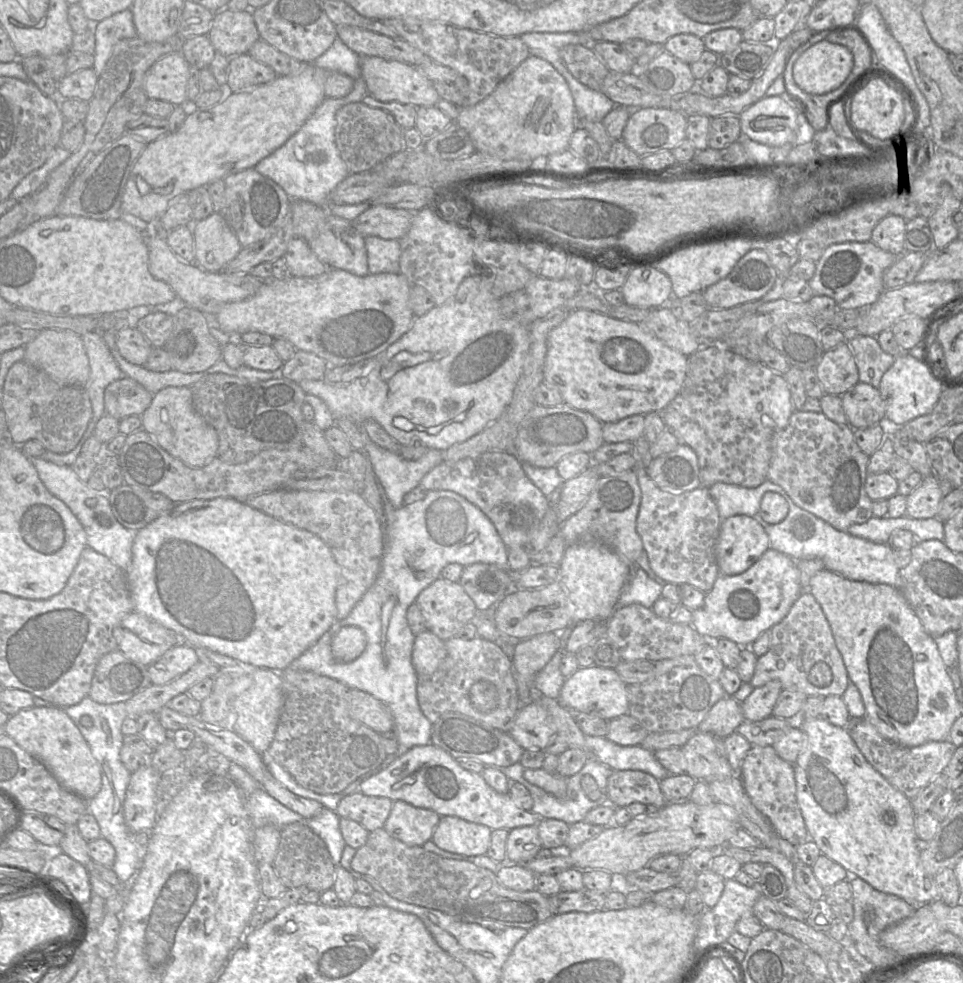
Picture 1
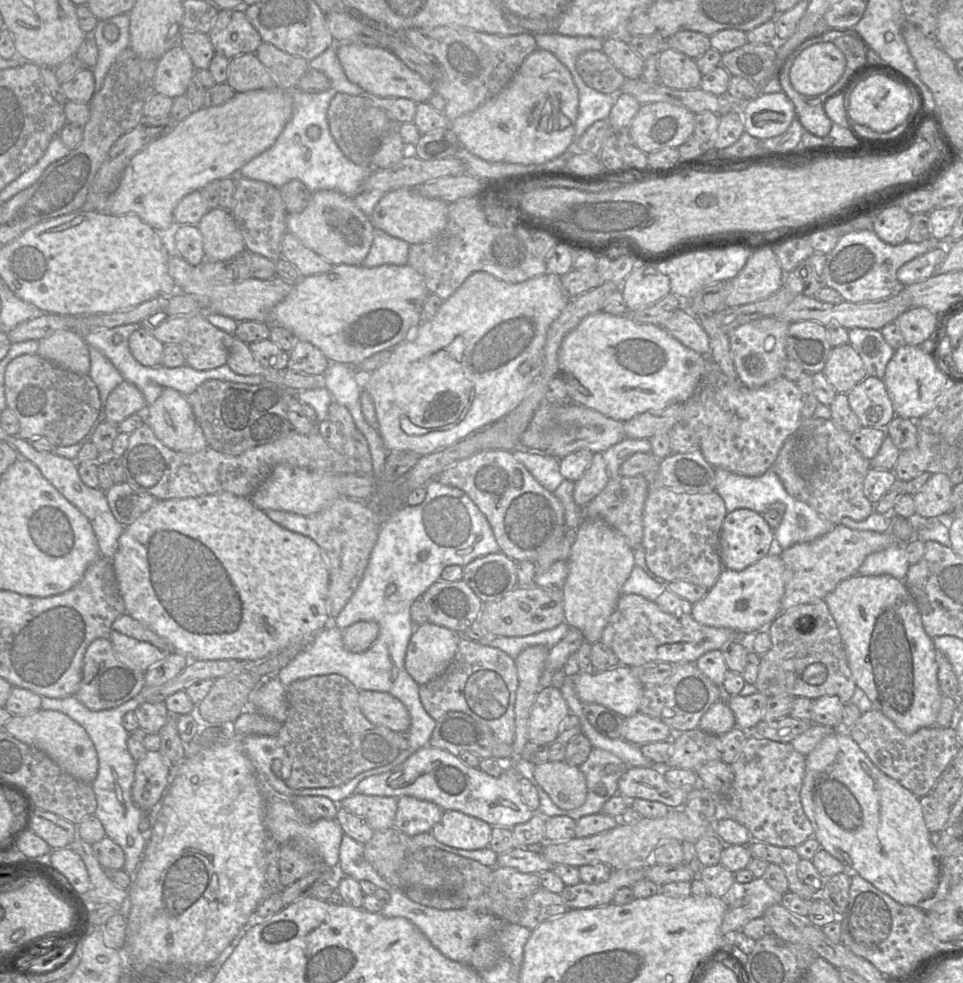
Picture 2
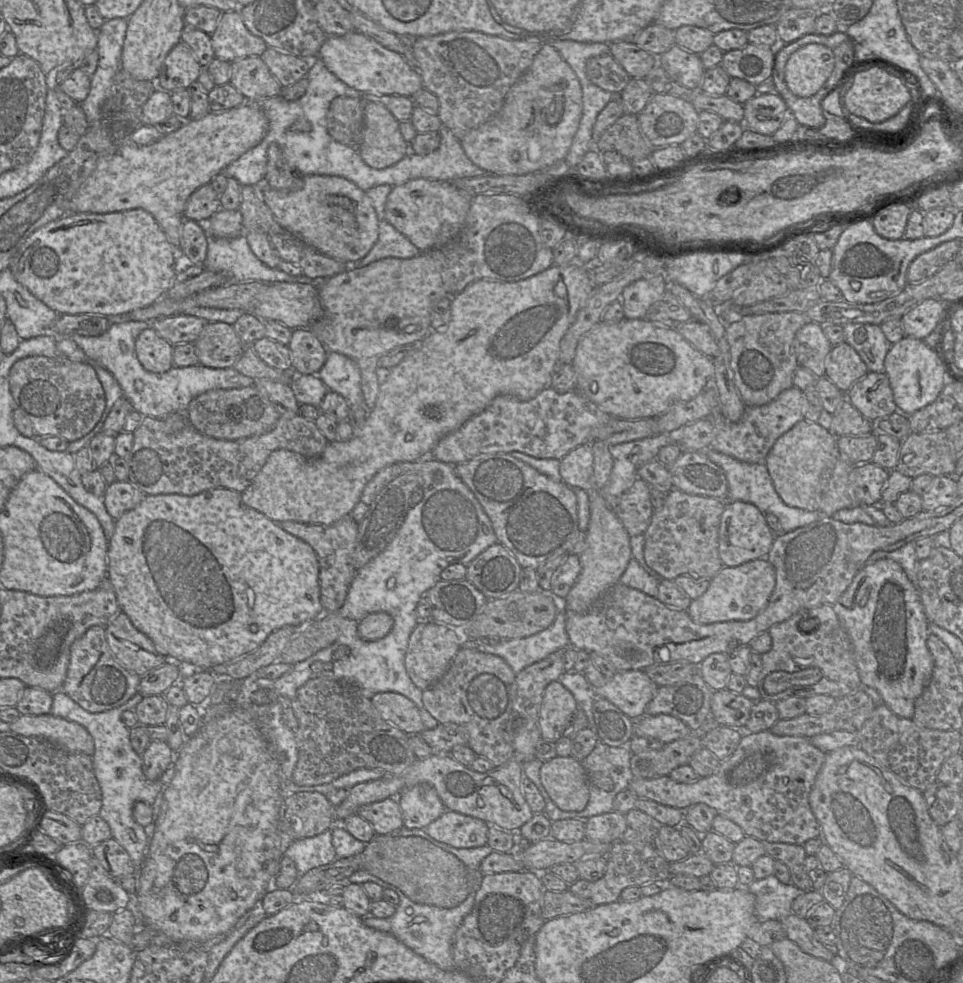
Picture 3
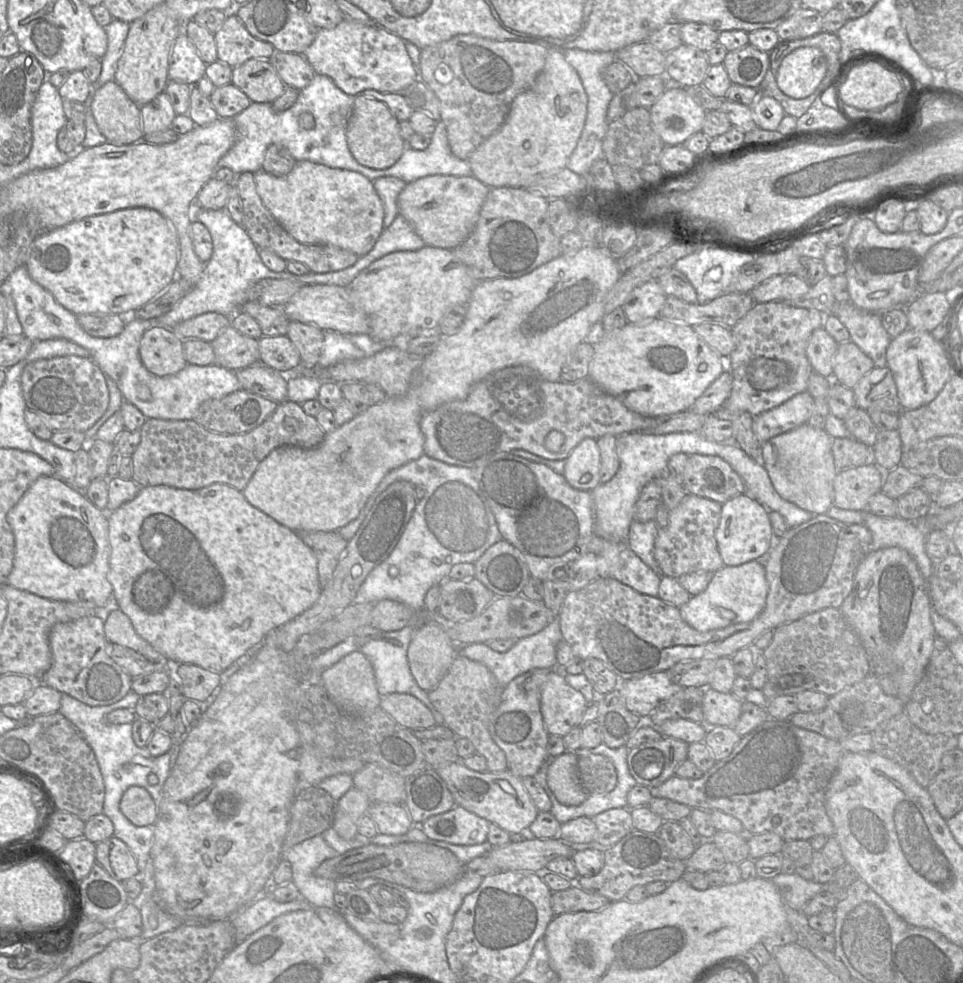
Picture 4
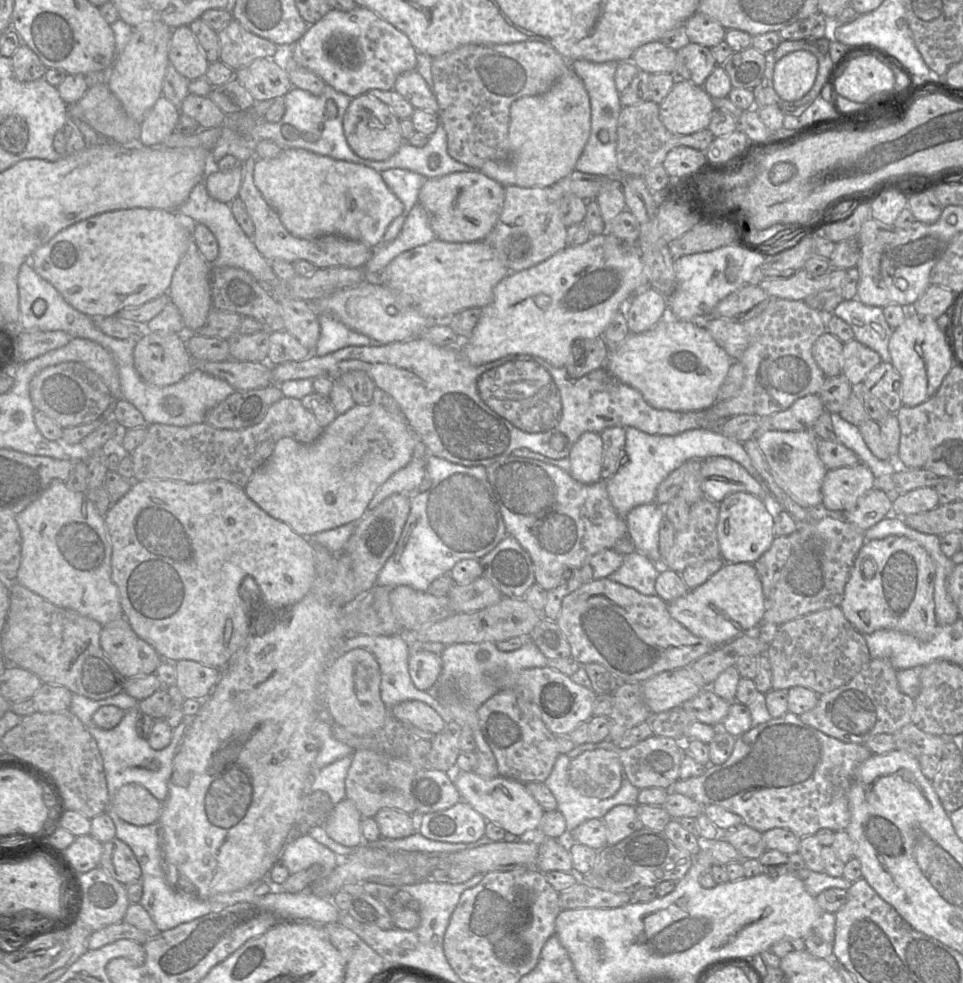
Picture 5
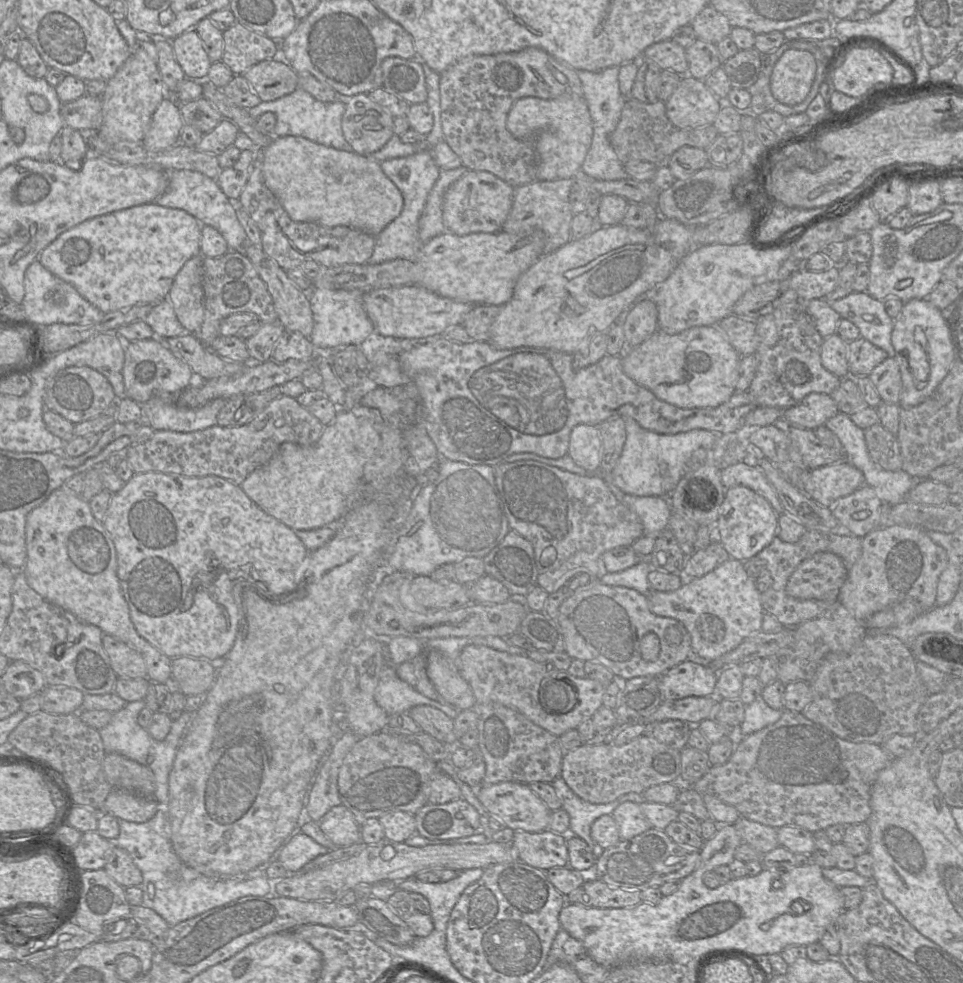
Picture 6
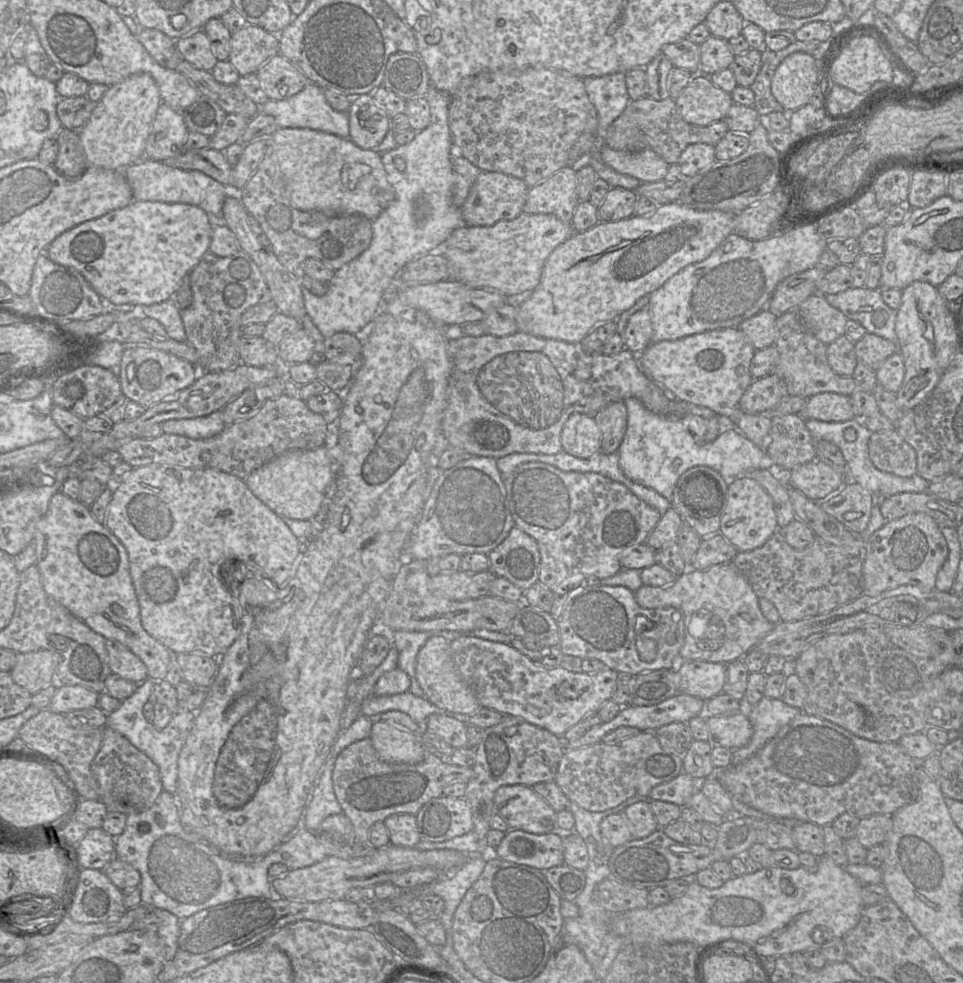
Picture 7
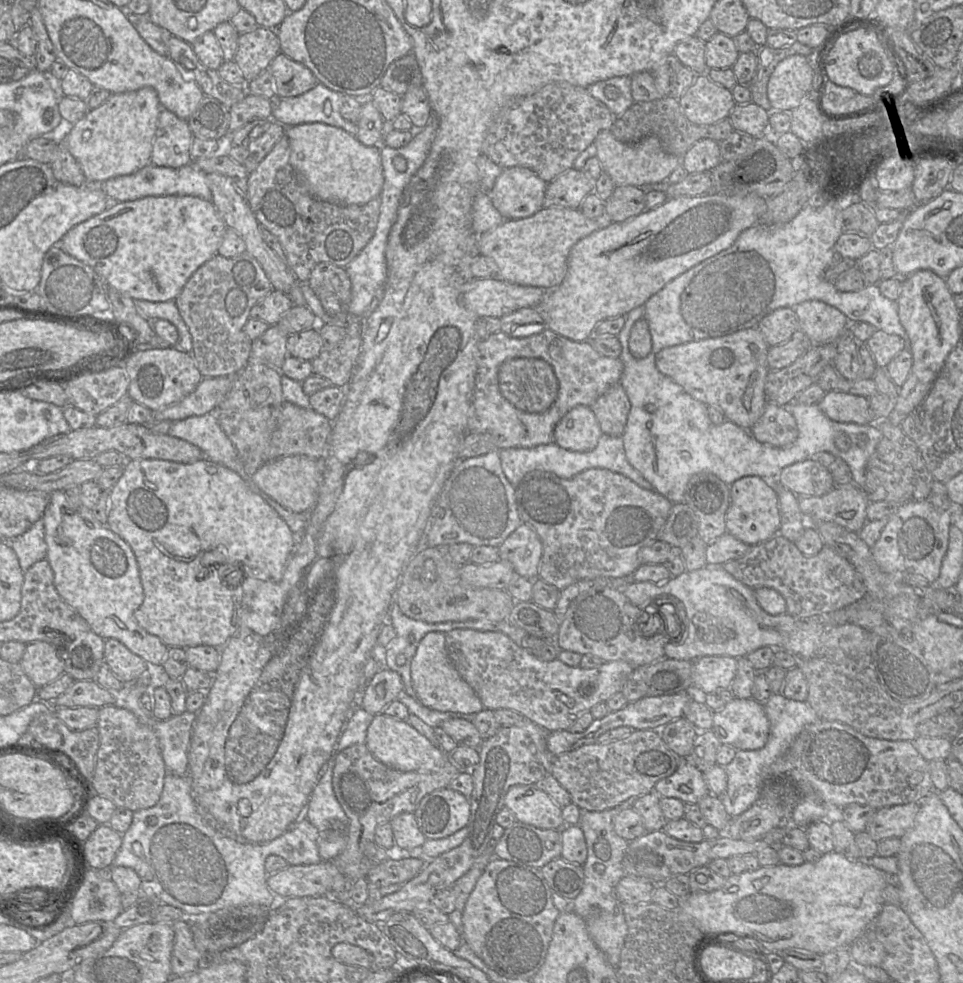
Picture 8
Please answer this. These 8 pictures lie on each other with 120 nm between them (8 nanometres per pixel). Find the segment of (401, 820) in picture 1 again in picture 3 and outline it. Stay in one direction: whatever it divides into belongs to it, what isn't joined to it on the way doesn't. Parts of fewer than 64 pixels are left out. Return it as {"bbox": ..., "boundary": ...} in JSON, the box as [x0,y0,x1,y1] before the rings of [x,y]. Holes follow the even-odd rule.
{"bbox":[391,783,446,829],"boundary":[[[429,783],[417,784],[391,798],[397,798],[404,827],[408,829],[425,829],[446,811],[435,788]]]}

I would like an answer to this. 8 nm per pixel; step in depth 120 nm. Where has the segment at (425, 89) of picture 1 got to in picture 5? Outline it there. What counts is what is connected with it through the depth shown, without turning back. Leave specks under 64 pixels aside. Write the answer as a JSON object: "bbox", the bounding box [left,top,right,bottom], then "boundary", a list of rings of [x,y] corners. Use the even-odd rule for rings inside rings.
{"bbox":[292,6,417,98],"boundary":[[[356,6],[349,12],[330,10],[292,45],[292,57],[326,85],[351,98],[369,90],[393,90],[397,77],[416,68],[417,51],[409,38],[373,11]]]}

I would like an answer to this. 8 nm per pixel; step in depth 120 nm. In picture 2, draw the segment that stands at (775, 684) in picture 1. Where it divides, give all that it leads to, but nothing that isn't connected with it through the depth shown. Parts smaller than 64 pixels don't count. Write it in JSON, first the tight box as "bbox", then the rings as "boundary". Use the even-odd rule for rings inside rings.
{"bbox":[725,692,768,732],"boundary":[[[761,692],[748,696],[726,696],[725,701],[735,717],[735,726],[746,732],[751,732],[762,721],[768,698]]]}

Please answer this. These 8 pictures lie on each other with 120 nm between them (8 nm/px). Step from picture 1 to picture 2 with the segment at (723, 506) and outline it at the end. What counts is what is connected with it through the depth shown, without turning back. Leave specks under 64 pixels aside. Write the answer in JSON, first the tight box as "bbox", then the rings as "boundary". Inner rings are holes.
{"bbox":[715,468,788,514],"boundary":[[[715,468],[715,491],[723,499],[728,513],[739,508],[746,508],[763,514],[775,502],[784,504],[785,497],[788,495],[788,492],[773,469],[767,470],[763,475],[758,477],[748,477],[729,472],[722,468]]]}

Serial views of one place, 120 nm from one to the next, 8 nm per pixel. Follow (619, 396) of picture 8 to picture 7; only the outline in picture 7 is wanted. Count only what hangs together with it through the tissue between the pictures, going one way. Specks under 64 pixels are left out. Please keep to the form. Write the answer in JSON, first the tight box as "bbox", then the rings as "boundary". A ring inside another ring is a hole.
{"bbox":[595,401,627,454],"boundary":[[[624,401],[609,404],[599,411],[595,421],[601,431],[601,449],[604,454],[618,451],[627,428],[627,409]]]}

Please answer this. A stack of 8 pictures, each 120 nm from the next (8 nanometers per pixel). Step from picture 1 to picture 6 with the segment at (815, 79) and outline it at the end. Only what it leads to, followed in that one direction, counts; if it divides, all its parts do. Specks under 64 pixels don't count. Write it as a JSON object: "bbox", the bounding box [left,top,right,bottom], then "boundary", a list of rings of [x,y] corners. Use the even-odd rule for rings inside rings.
{"bbox":[771,49,817,106],"boundary":[[[789,49],[776,62],[771,93],[780,103],[795,106],[808,96],[817,76],[817,62],[808,51]]]}

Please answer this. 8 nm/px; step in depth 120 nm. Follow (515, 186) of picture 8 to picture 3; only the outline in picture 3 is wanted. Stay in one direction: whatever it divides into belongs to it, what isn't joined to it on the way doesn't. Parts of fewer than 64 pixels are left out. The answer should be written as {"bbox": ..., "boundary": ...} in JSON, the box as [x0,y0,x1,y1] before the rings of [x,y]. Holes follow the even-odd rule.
{"bbox":[385,179,473,252],"boundary":[[[414,179],[394,186],[387,197],[385,220],[406,236],[420,252],[441,247],[461,231],[473,196],[452,182]]]}

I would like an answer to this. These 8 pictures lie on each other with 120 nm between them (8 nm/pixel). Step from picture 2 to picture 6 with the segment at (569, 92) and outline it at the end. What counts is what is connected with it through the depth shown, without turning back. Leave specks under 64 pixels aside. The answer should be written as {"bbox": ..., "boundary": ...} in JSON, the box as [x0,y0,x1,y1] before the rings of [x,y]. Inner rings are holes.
{"bbox":[506,94,593,181],"boundary":[[[575,94],[549,100],[538,97],[520,98],[508,113],[506,127],[517,139],[534,138],[536,180],[539,181],[573,179],[581,171],[593,138],[593,121],[585,98]]]}

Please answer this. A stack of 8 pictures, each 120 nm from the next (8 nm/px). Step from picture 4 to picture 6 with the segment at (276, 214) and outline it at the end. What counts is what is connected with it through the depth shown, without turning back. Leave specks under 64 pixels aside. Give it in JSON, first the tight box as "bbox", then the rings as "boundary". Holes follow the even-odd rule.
{"bbox":[262,136,403,237],"boundary":[[[300,136],[273,137],[270,145],[264,149],[264,160],[262,167],[263,179],[269,190],[279,200],[289,217],[295,222],[312,222],[324,227],[347,226],[365,232],[376,237],[396,219],[403,209],[403,197],[394,183],[383,173],[380,163],[370,159],[368,156],[360,155],[355,152],[337,150],[324,146]]]}

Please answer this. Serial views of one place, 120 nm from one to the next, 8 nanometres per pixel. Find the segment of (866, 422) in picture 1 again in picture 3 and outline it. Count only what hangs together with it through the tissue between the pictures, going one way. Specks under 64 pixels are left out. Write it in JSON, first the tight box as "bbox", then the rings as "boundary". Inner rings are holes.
{"bbox":[845,371,897,423],"boundary":[[[868,371],[845,395],[865,418],[875,423],[897,410],[886,373]]]}

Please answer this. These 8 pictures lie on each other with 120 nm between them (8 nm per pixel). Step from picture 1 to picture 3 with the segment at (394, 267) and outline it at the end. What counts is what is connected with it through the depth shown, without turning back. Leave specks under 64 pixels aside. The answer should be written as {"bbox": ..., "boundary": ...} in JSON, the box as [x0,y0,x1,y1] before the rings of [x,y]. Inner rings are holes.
{"bbox":[349,220,420,269],"boundary":[[[386,220],[380,222],[378,240],[370,252],[361,260],[350,265],[349,269],[362,268],[383,258],[413,258],[420,250]]]}

